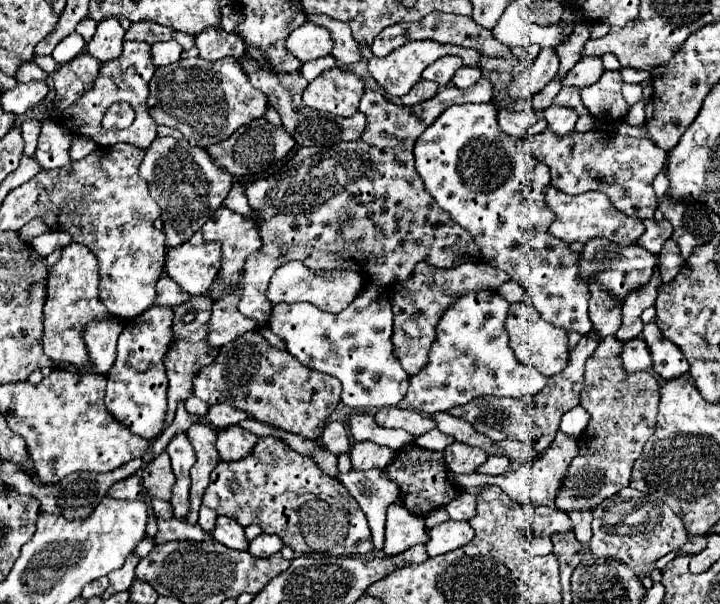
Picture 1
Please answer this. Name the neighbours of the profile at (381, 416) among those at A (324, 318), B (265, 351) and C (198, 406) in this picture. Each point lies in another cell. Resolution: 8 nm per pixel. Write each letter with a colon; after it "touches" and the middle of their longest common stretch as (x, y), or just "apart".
A: touches (388, 406)
B: apart
C: apart

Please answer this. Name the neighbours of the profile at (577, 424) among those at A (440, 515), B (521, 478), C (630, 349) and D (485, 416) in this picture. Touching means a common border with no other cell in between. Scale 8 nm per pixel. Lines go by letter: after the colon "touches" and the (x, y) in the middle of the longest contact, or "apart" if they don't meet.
A: apart
B: touches (567, 434)
C: apart
D: touches (565, 413)

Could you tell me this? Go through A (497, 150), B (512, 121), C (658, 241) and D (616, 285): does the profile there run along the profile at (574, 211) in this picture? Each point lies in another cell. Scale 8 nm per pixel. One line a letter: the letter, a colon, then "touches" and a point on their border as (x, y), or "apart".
A: touches (554, 219)
B: apart
C: touches (642, 233)
D: touches (611, 241)

